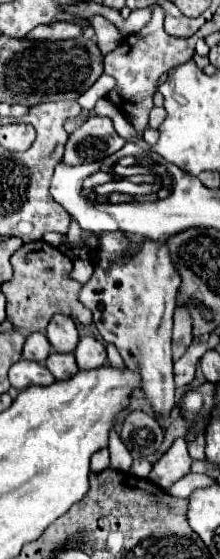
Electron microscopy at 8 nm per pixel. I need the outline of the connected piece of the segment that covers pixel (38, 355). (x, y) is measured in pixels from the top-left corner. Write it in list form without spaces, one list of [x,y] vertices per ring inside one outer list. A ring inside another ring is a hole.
[[[34,332],[26,338],[26,344],[24,344],[24,352],[22,352],[22,358],[26,360],[34,360],[34,362],[44,362],[48,356],[50,356],[50,342],[44,334],[40,332]]]

